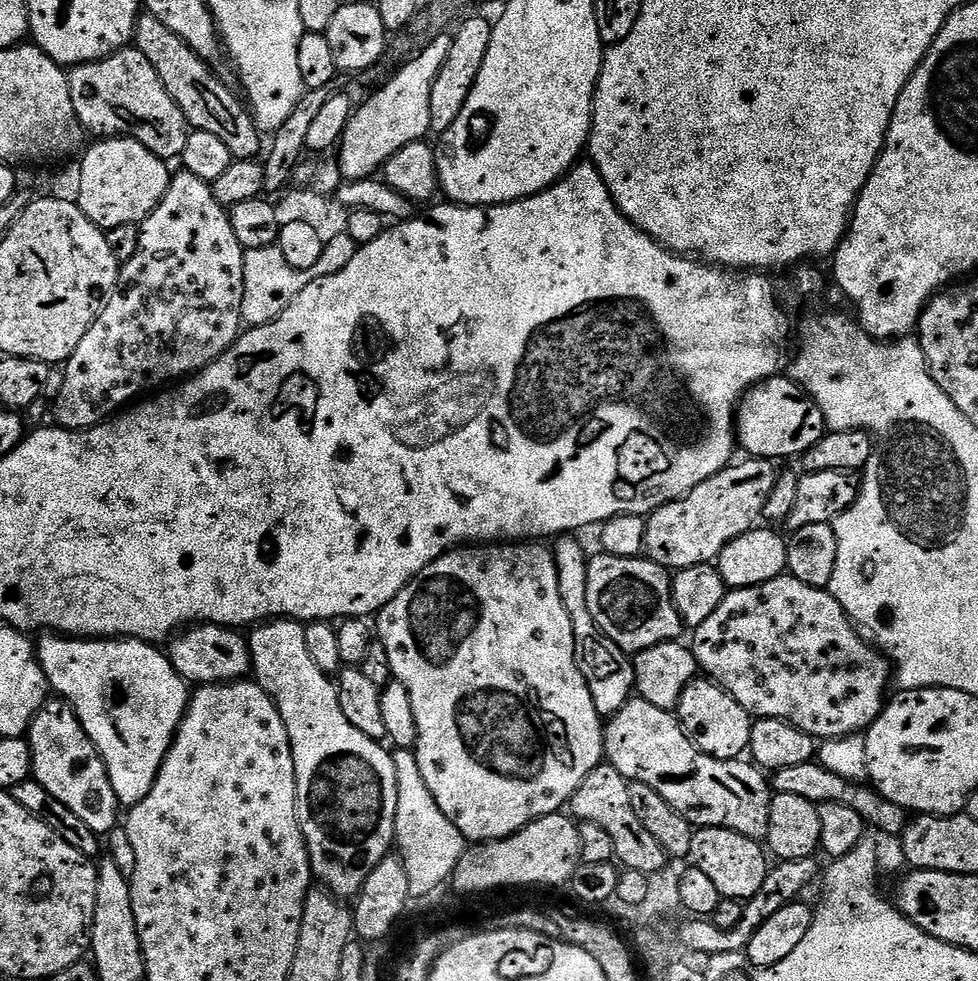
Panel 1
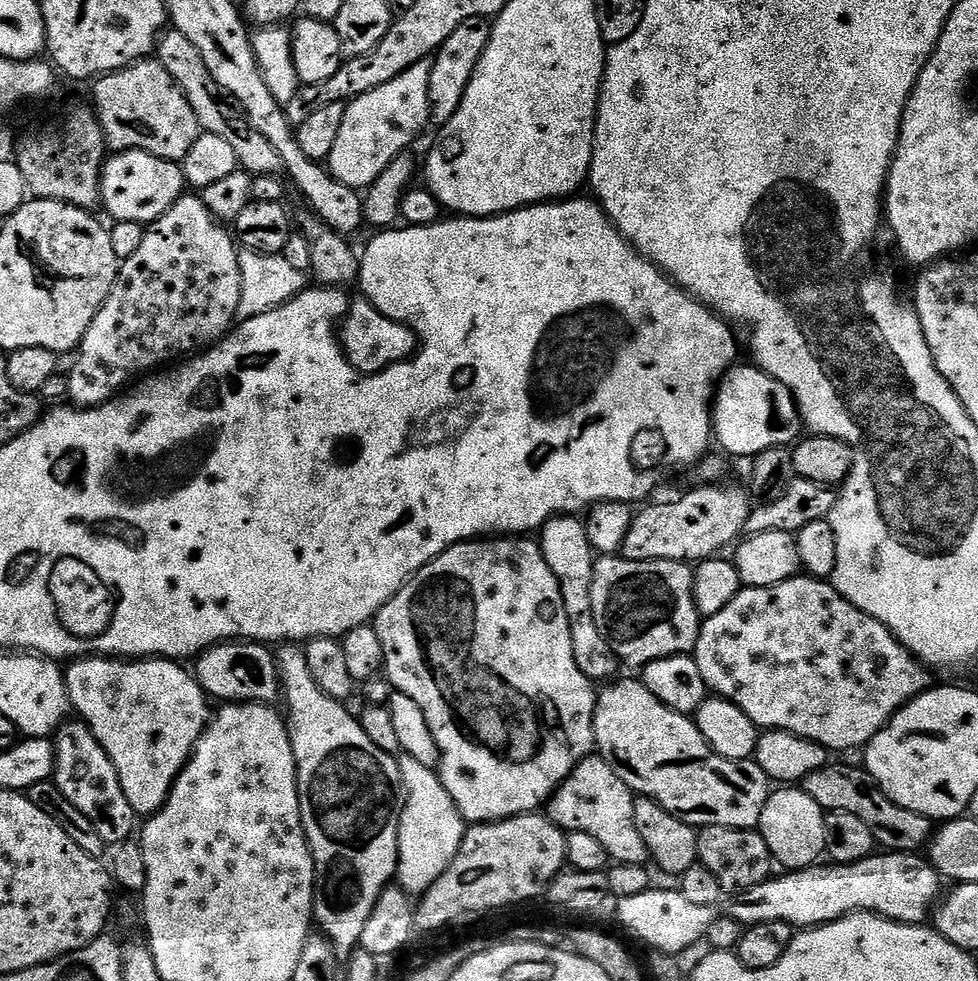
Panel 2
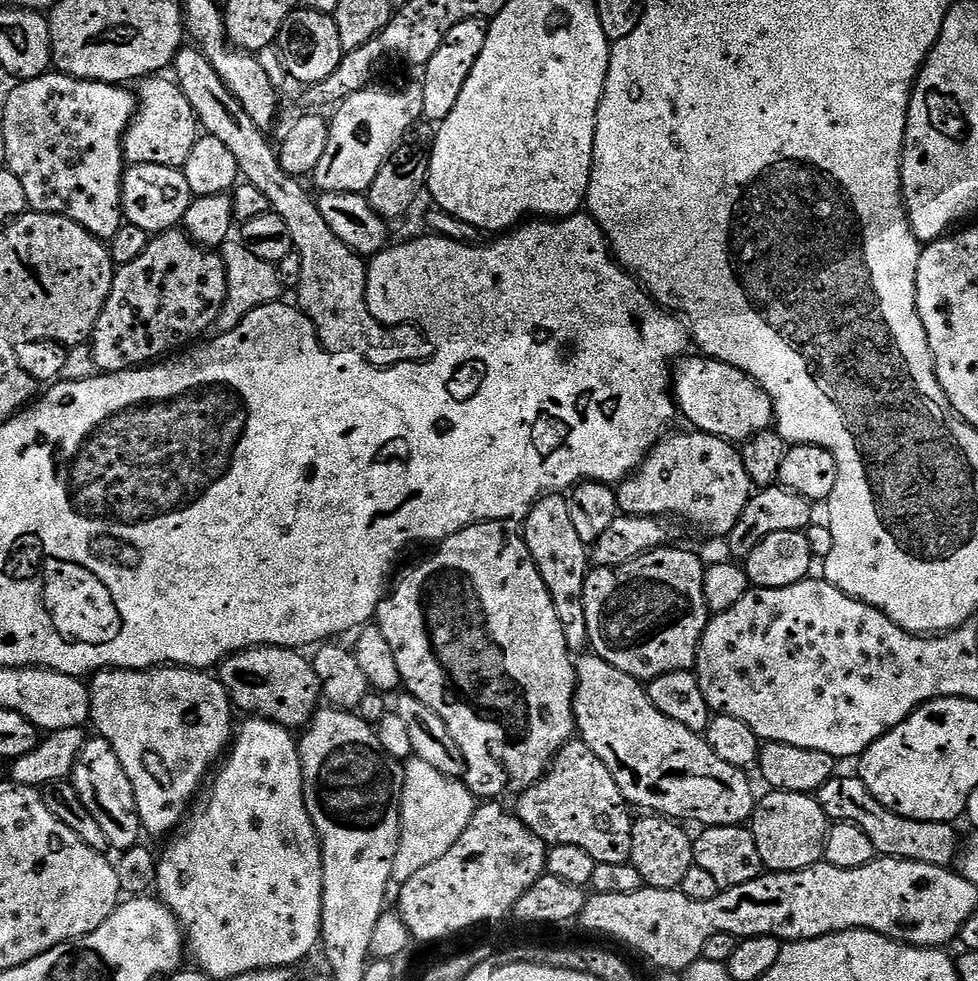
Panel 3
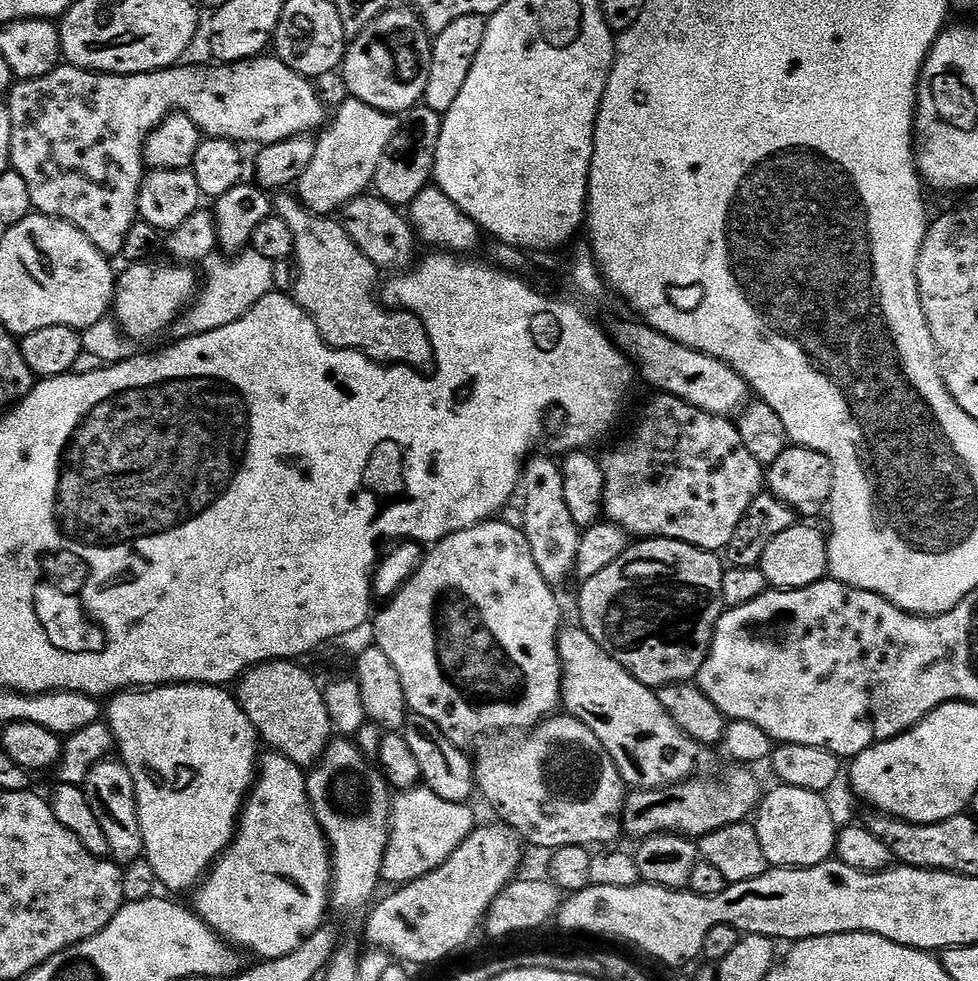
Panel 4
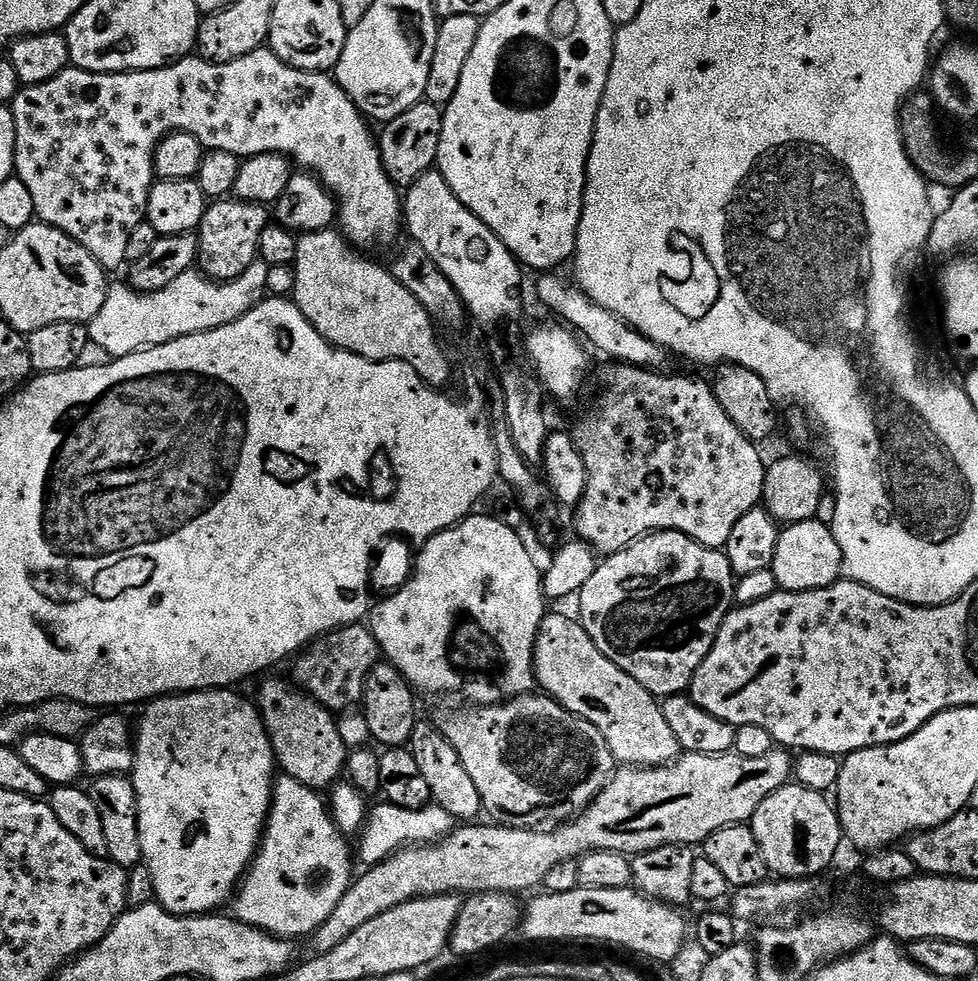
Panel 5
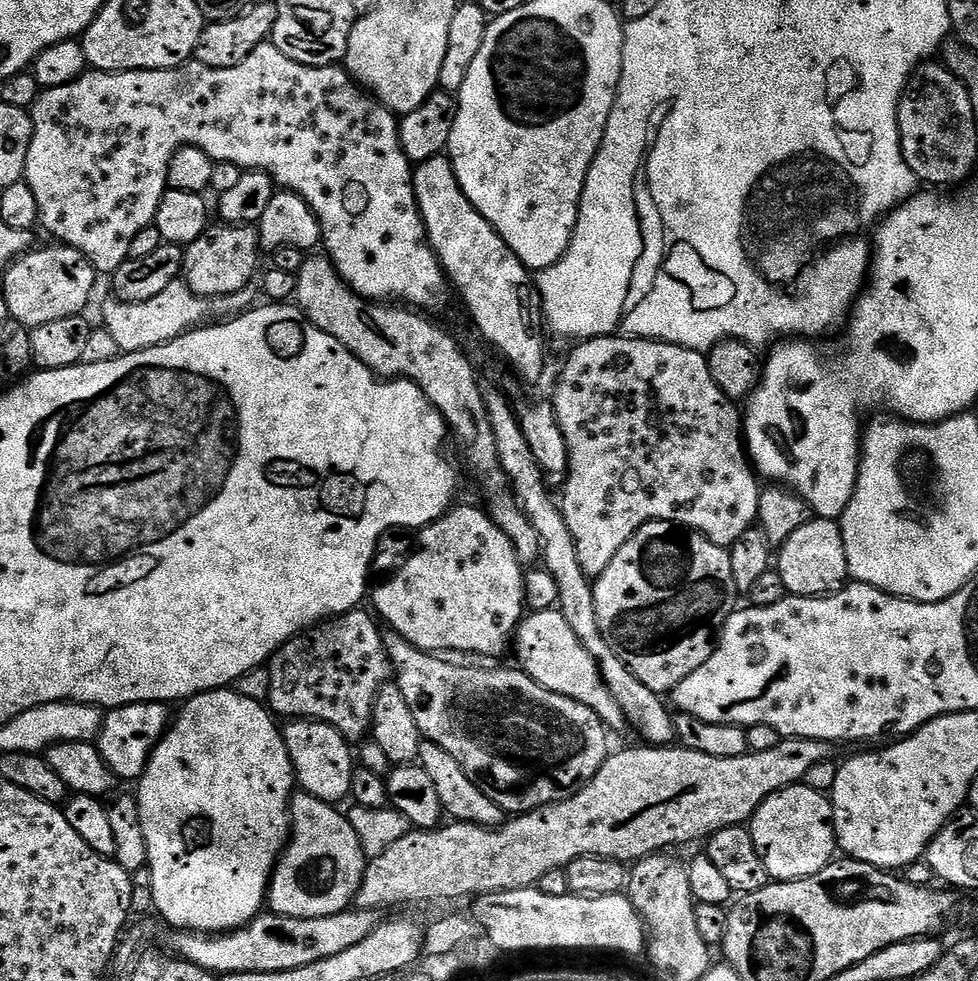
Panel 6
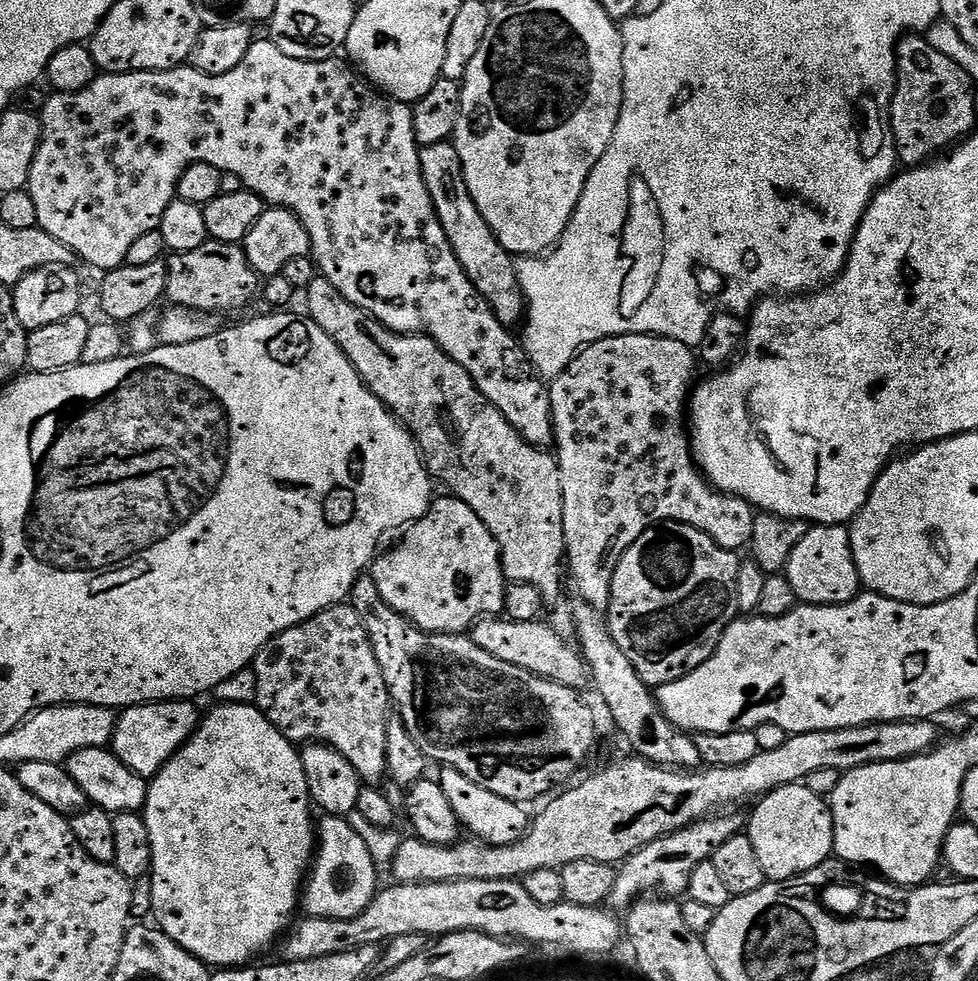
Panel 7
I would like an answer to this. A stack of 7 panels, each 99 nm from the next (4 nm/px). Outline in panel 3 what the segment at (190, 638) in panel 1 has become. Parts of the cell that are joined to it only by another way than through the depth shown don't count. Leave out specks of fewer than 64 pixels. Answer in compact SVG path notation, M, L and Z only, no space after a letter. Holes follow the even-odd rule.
M250 648L229 656L218 668L218 679L228 690L228 699L252 718L285 728L303 730L312 723L321 703L321 688L315 670L299 651L291 648Z

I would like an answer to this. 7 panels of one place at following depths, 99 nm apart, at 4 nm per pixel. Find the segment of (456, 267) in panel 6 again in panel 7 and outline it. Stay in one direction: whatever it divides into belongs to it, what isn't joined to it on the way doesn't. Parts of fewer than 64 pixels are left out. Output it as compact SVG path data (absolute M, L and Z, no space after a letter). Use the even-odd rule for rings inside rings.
M455 143L423 145L420 150L420 165L426 190L430 190L434 210L442 222L442 230L446 230L446 238L450 238L454 254L458 254L462 270L466 270L470 282L474 282L478 294L486 298L498 322L502 322L510 330L515 329L515 324L517 323L517 327L526 316L524 291L520 288L520 280L516 276L517 261L511 252L507 252L500 245L486 218L482 218L478 206L474 206L474 198L470 198L470 190L466 186L462 170L462 158L458 158Z

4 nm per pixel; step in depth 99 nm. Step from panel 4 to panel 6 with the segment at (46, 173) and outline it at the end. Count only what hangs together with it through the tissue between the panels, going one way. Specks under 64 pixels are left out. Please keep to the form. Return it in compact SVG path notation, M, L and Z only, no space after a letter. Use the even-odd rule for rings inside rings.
M271 42L259 44L254 50L254 54L250 54L250 58L246 58L243 62L238 62L238 66L230 66L229 68L211 68L205 64L197 64L189 62L187 64L180 64L176 68L167 68L166 70L146 70L145 72L98 72L95 70L85 71L83 76L79 76L74 82L70 82L66 86L58 86L57 88L45 88L41 91L40 95L36 97L36 101L32 103L30 109L31 117L31 136L29 138L28 152L25 154L24 178L23 183L30 186L30 191L34 194L34 199L38 202L38 214L40 219L38 221L39 227L45 228L52 236L57 236L55 239L61 244L68 245L69 248L78 250L87 260L92 263L92 267L100 274L111 274L118 270L118 266L122 266L122 262L126 262L130 258L130 242L134 242L134 237L142 230L153 227L156 211L162 202L165 192L169 191L168 186L168 163L170 158L180 148L197 148L202 150L209 156L213 162L232 163L234 166L241 170L251 170L253 172L265 172L271 179L273 184L279 186L283 191L293 192L302 197L304 201L310 206L310 210L314 210L314 214L320 223L320 238L322 241L323 251L326 253L332 265L336 267L336 272L339 274L340 279L358 295L363 296L366 300L373 302L399 302L404 306L411 306L416 310L428 310L424 308L440 308L448 300L448 292L450 293L450 281L444 274L444 268L440 265L440 260L434 254L434 250L428 241L426 228L422 222L422 216L418 210L418 202L414 194L414 186L412 185L412 173L414 165L412 161L406 158L406 154L402 150L402 142L400 141L400 126L398 123L397 113L391 112L389 108L384 107L379 100L373 98L365 89L361 88L355 80L348 74L347 67L337 66L331 64L330 66L306 66L302 62L294 62L290 58L286 58L286 54L282 54L282 50L278 50Z

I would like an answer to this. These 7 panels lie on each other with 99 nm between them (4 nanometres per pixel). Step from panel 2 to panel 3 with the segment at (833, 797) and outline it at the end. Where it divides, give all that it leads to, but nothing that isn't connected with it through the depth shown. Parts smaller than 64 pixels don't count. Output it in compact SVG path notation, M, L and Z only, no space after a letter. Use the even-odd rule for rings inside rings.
M837 774L831 776L820 788L818 799L822 810L828 815L829 821L848 820L852 824L862 826L862 830L866 830L866 834L870 834L870 842L874 842L876 851L881 857L895 856L897 860L926 862L939 868L947 868L957 859L958 853L961 851L962 836L960 840L960 836L955 832L955 827L952 824L947 824L946 822L922 822L914 818L906 818L902 814L882 806L882 802L875 800L870 794L866 782L862 782L859 775L843 776L843 774Z

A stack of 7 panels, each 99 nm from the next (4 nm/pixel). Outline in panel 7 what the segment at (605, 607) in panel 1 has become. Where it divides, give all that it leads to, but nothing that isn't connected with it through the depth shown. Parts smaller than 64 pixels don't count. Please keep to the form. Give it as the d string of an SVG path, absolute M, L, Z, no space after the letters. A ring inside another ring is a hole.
M657 522L653 524L651 528L646 529L640 535L638 542L634 542L634 546L630 546L630 550L626 550L626 554L622 554L622 558L614 570L614 578L610 586L610 602L606 609L609 633L612 635L614 642L618 644L618 648L622 650L622 653L626 654L626 658L634 666L638 678L648 685L650 689L655 690L661 688L664 684L681 680L683 676L690 674L690 670L698 670L698 666L702 666L702 662L706 662L714 654L714 650L720 645L720 640L724 636L724 631L741 615L738 606L738 570L741 563L741 557L737 553L718 546L718 542L714 542L714 538L702 534L702 530L698 530L689 524L675 522Z

